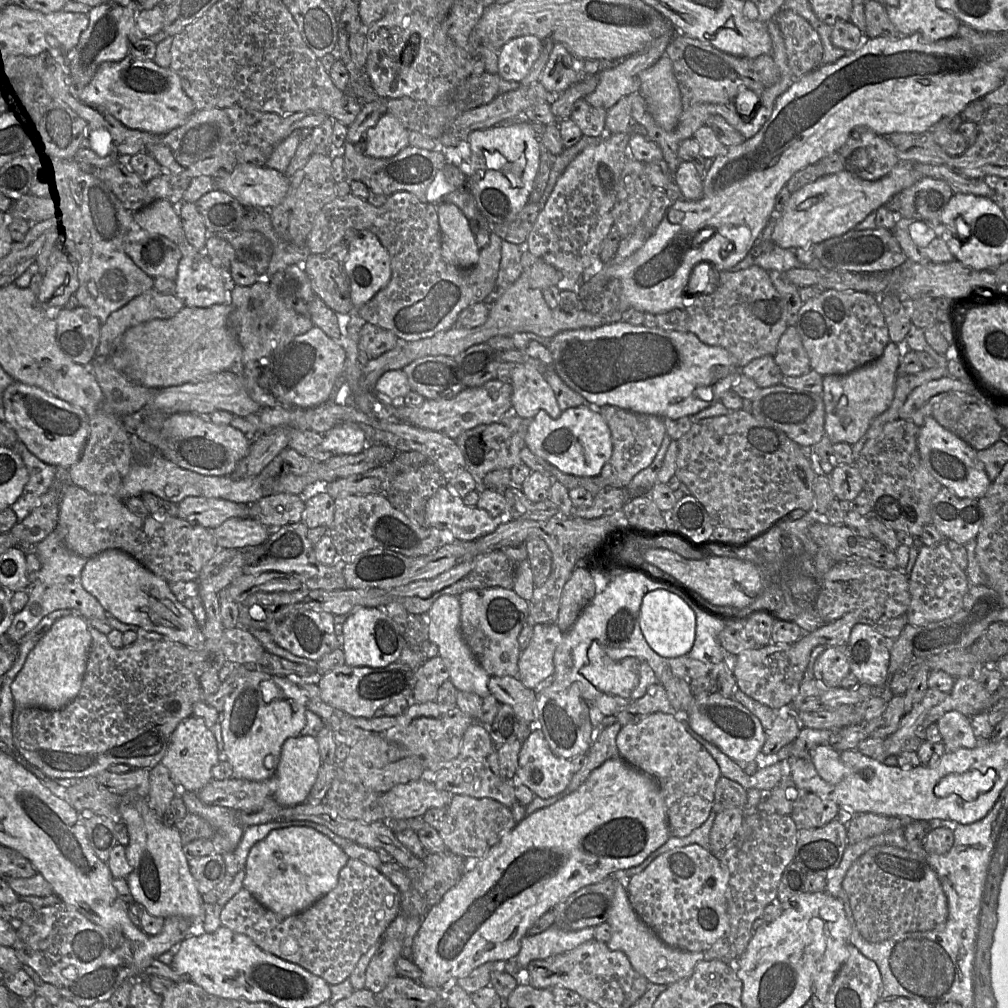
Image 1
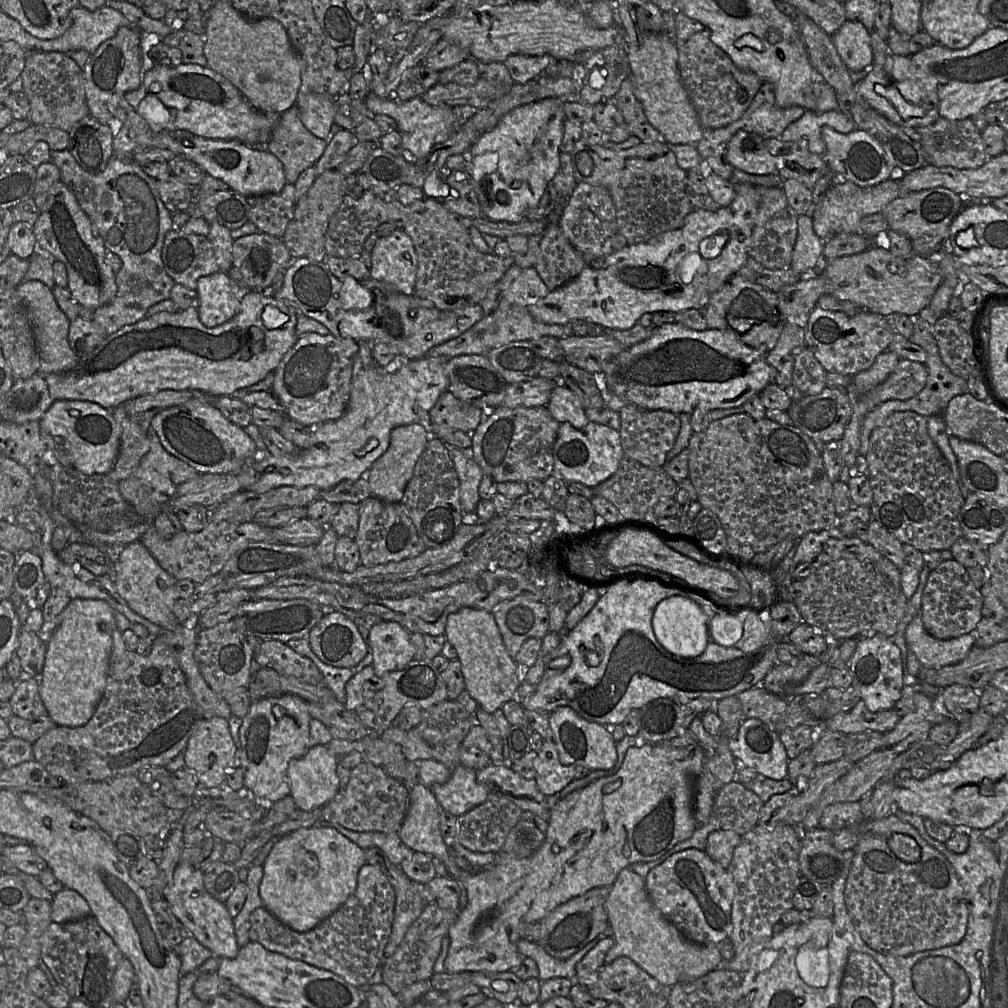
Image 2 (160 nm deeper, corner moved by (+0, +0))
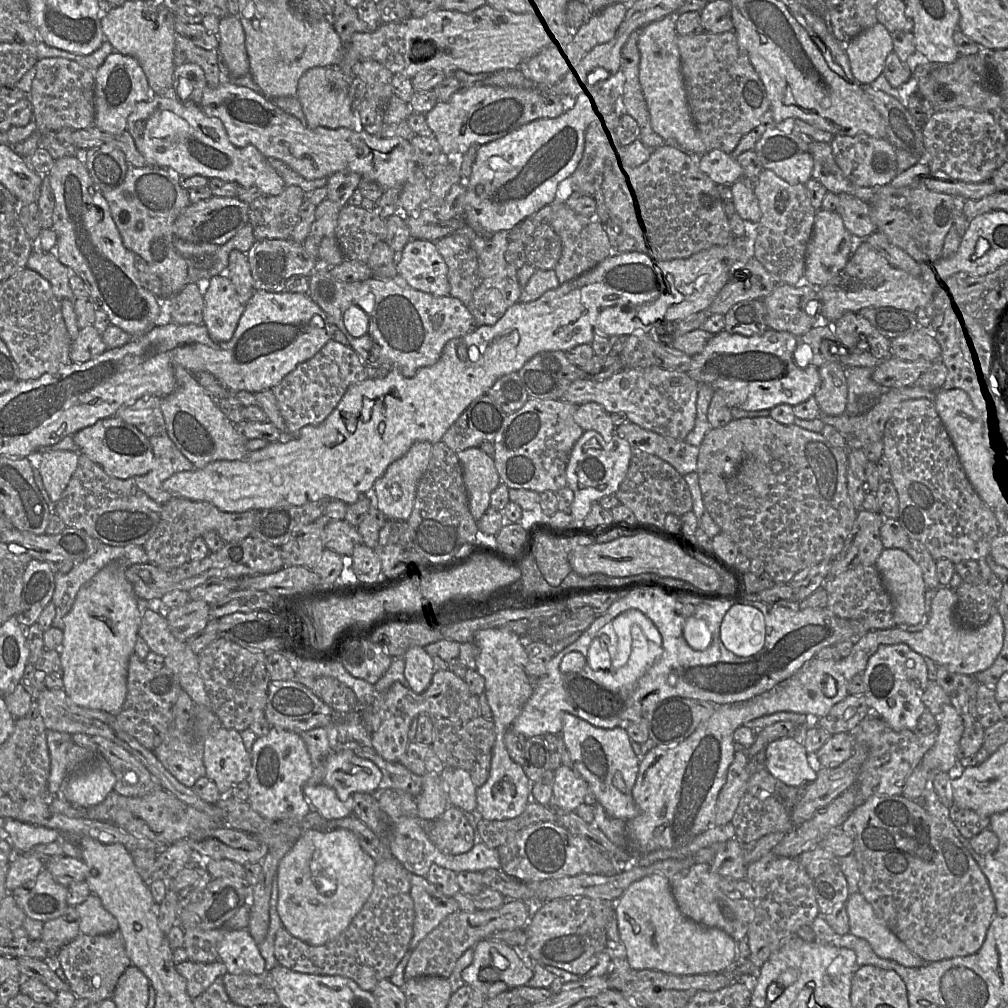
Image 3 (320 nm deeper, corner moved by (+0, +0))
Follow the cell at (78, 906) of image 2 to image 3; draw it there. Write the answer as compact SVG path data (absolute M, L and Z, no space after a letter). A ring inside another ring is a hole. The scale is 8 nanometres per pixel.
M90 894L86 900L76 906L80 919L81 933L104 935L119 931L118 920L104 907L101 899Z

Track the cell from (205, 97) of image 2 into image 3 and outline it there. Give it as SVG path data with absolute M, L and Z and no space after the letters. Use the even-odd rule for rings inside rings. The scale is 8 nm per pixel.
M233 83L207 87L198 106L209 117L219 118L230 142L239 148L255 146L266 158L275 158L308 180L328 178L339 172L351 172L378 183L383 190L402 187L398 212L404 217L415 216L429 198L429 183L420 172L409 140L383 138L365 130L362 125L351 128L310 128L295 116L279 108L259 90Z

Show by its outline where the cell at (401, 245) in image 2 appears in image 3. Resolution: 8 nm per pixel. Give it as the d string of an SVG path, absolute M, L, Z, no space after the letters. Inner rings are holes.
M411 239L395 261L398 276L412 288L435 296L450 296L448 267L435 242Z

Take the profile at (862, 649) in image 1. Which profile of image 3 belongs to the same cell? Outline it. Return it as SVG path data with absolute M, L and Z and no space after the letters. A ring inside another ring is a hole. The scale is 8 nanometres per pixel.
M906 644L880 645L868 659L862 678L870 712L878 715L895 731L916 729L926 709L923 695L930 681L922 655Z

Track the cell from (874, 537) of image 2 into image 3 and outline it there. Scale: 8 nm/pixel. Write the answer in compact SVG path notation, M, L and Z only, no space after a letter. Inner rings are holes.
M885 519L880 529L880 538L884 549L900 549L907 553L919 567L927 588L938 590L940 584L933 570L935 561L918 541L907 534L898 520Z

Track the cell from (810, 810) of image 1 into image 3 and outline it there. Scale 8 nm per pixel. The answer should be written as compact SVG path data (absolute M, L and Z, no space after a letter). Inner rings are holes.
M875 795L857 806L848 815L841 828L854 842L853 854L857 859L860 871L858 892L872 905L877 916L911 952L926 962L934 962L947 958L968 956L979 951L985 941L987 930L995 914L996 904L988 880L972 854L973 851L969 846L969 841L961 837L955 827L948 827L939 818L928 813L918 801L907 799L902 795Z

